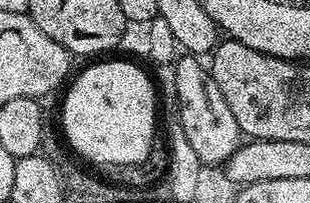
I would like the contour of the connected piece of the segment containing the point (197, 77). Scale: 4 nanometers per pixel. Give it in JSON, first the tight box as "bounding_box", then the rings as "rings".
{"bounding_box":[172,54,241,166],"rings":[[[182,54],[174,64],[172,86],[177,97],[176,120],[183,127],[185,136],[194,152],[197,153],[202,166],[222,166],[241,144],[238,121],[232,116],[226,98],[219,90],[219,85],[215,84],[208,68],[198,56]]]}

